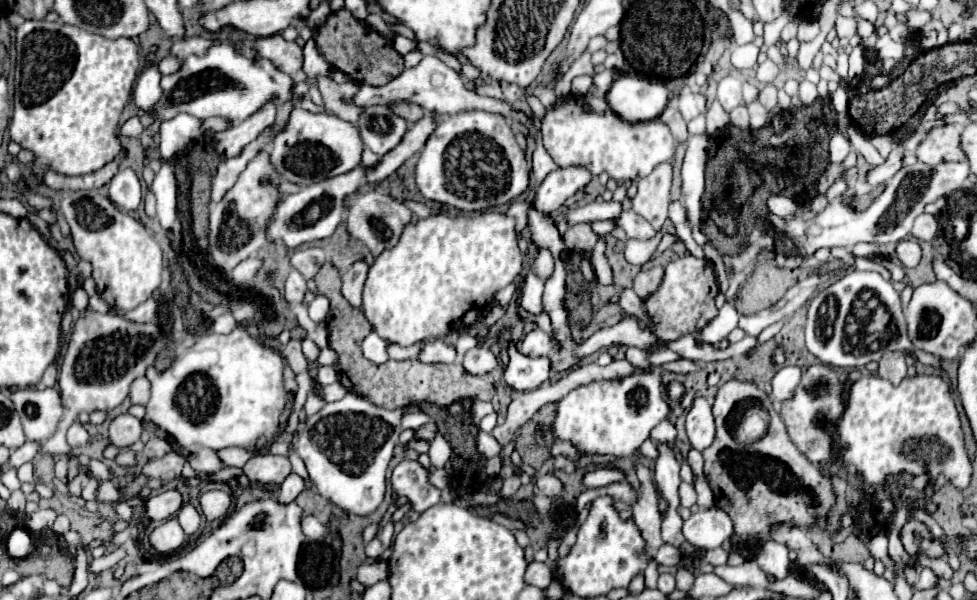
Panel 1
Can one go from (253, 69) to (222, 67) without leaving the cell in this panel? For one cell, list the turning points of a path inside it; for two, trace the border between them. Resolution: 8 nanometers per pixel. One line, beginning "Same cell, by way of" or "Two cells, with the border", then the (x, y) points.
Same cell, by way of (238, 73)

